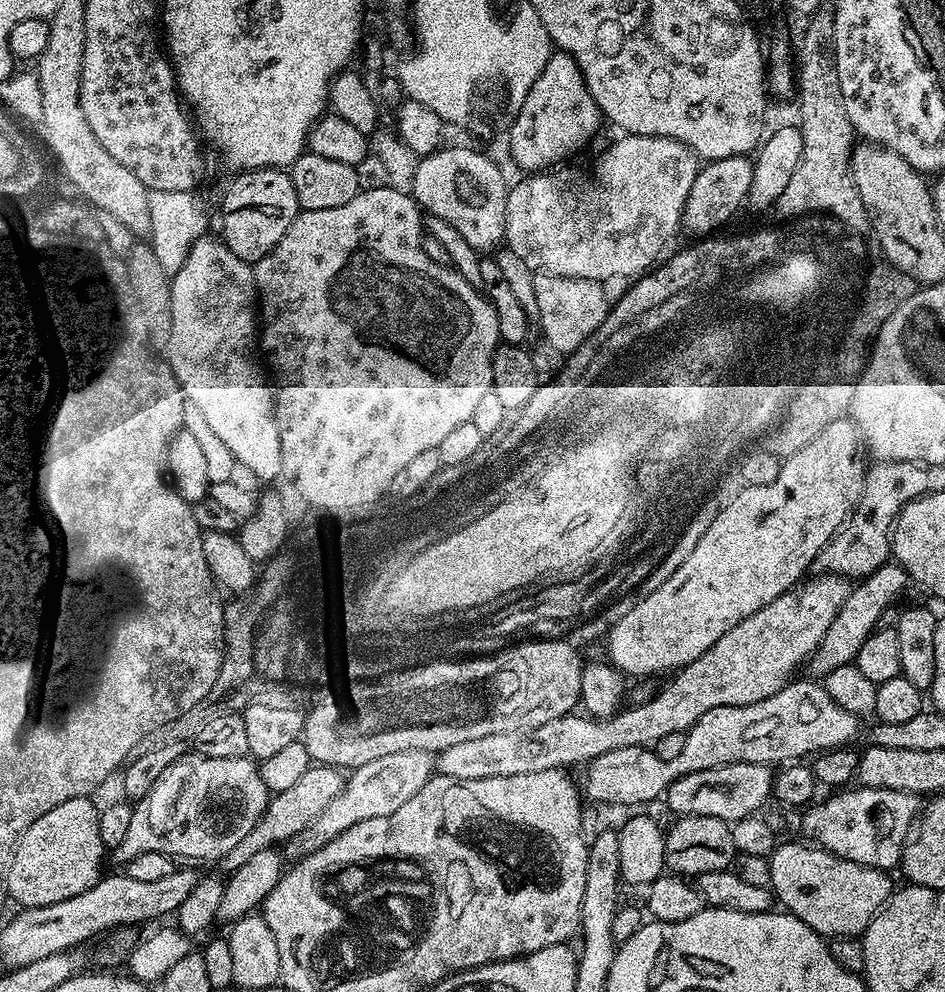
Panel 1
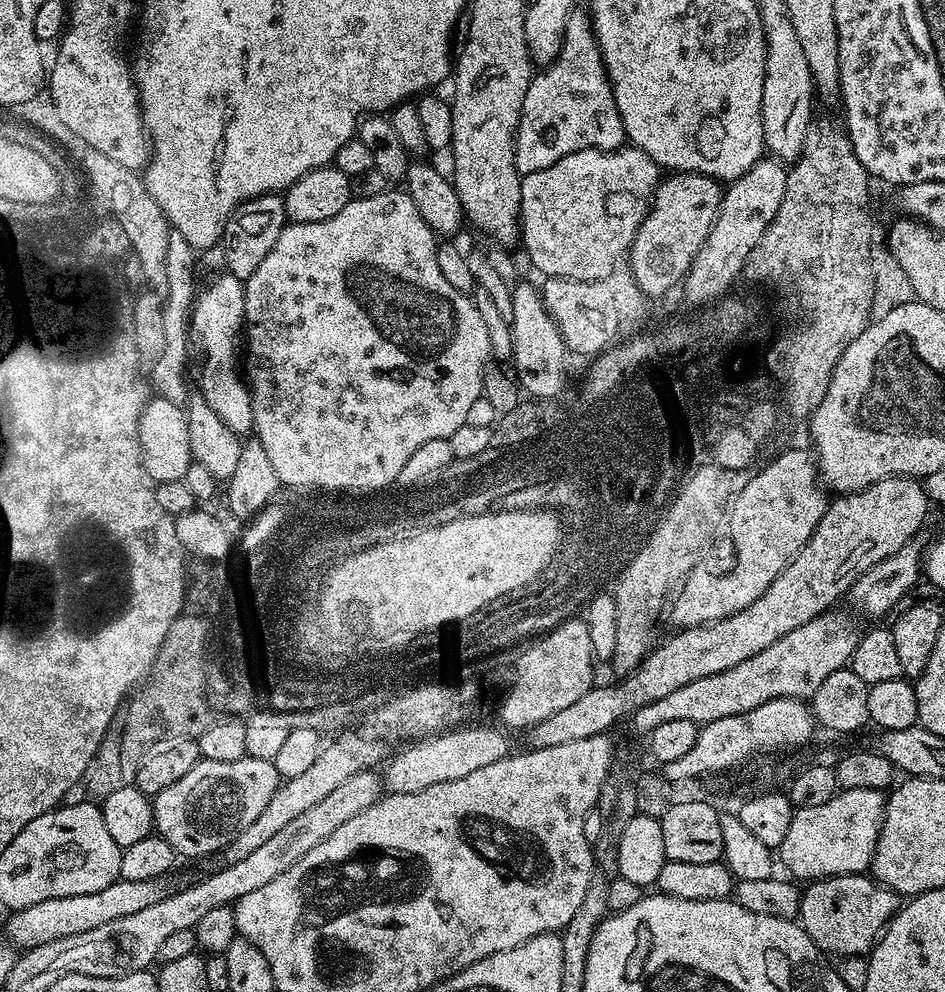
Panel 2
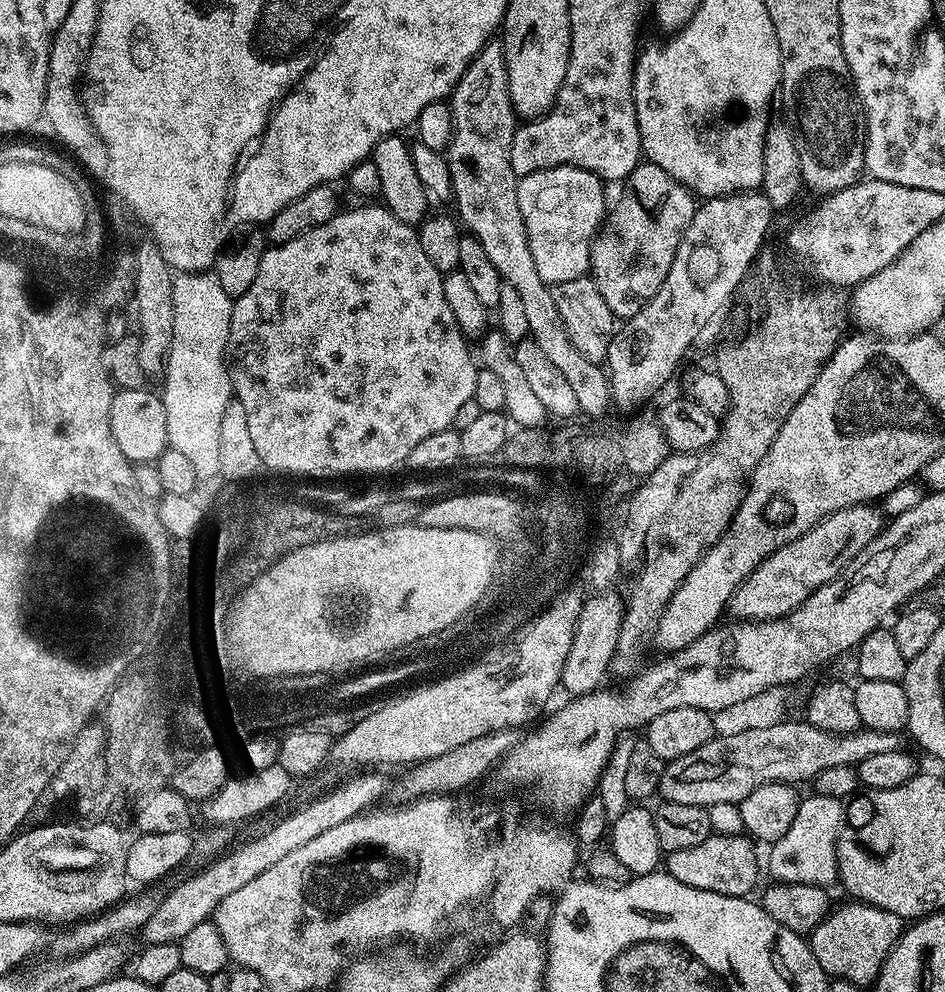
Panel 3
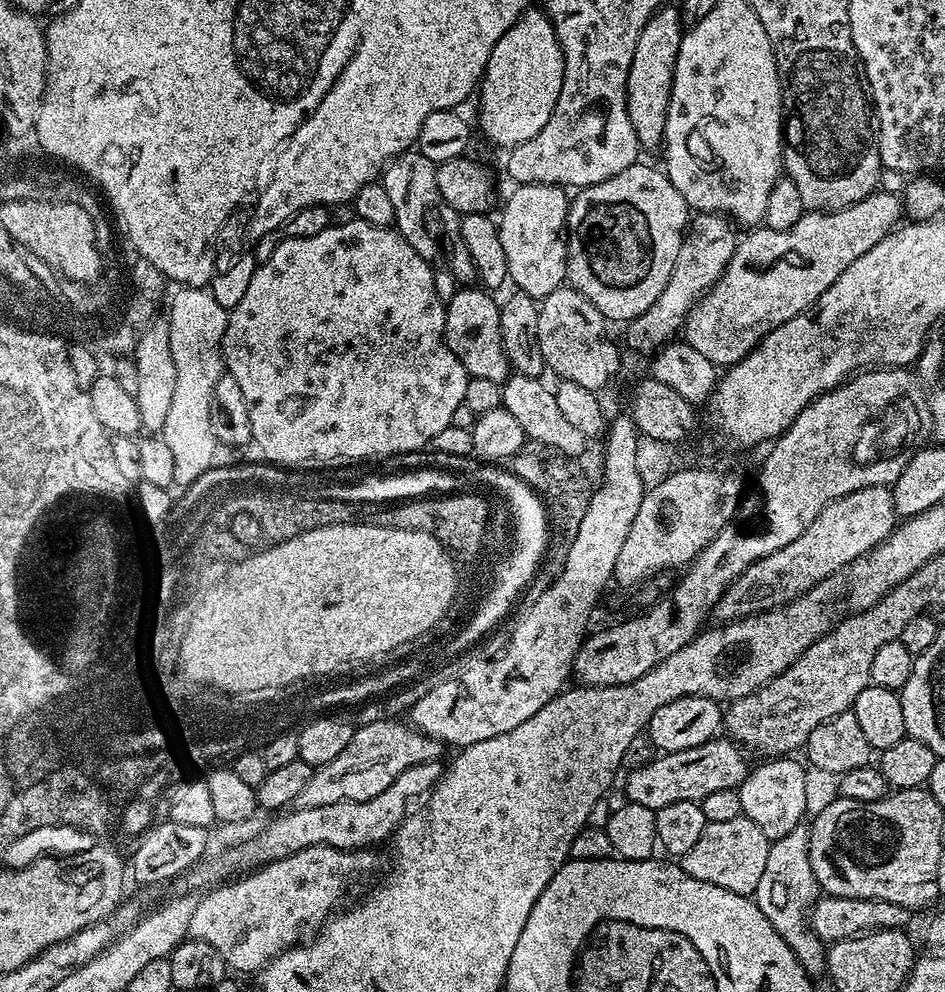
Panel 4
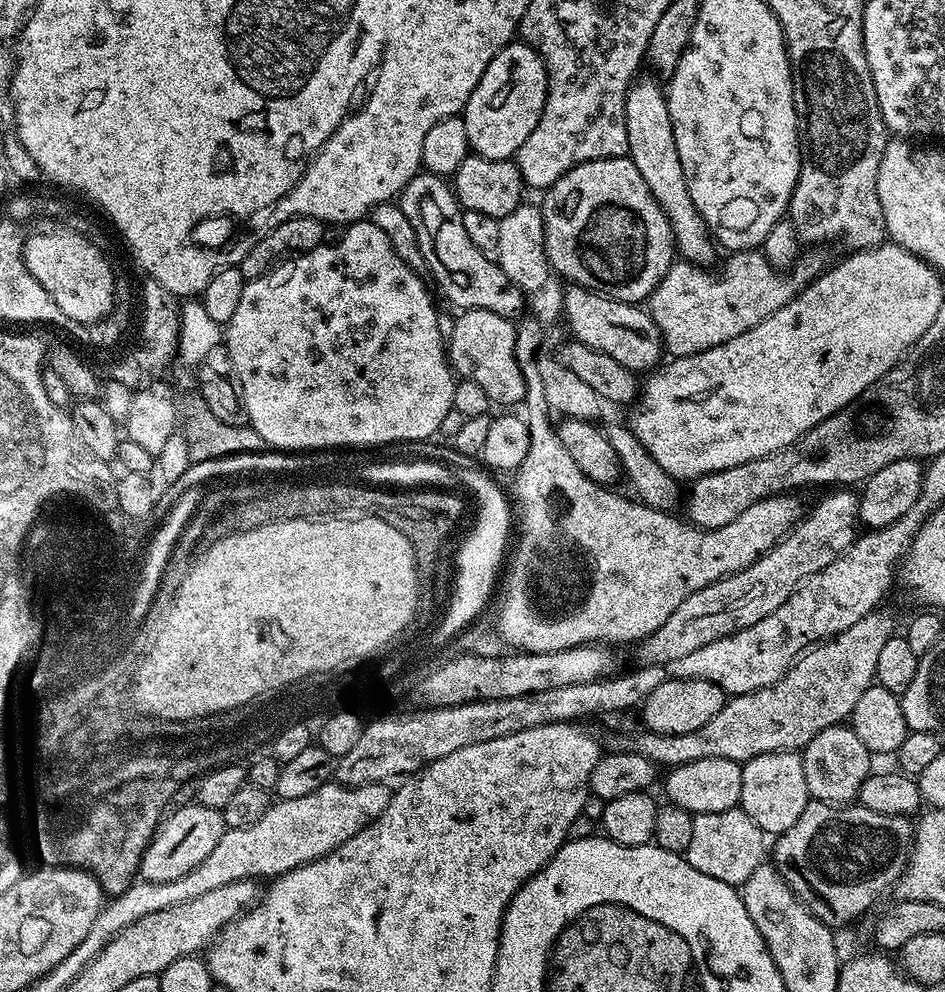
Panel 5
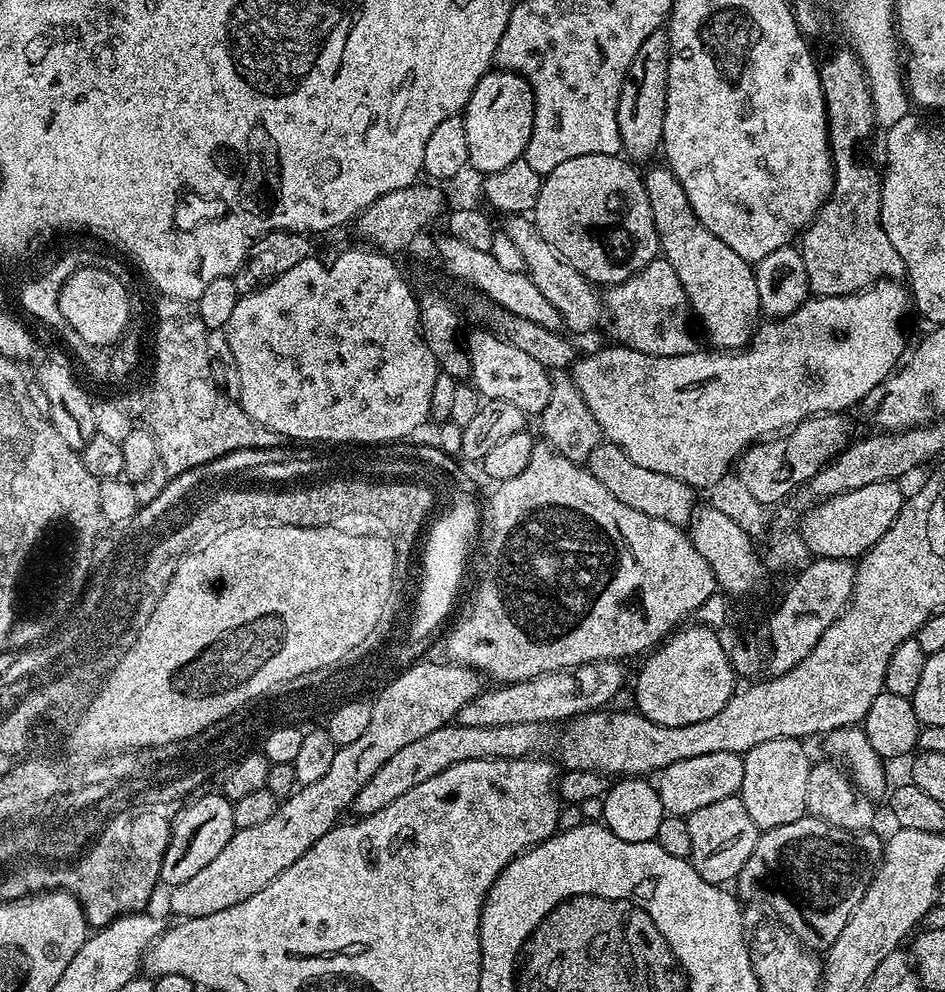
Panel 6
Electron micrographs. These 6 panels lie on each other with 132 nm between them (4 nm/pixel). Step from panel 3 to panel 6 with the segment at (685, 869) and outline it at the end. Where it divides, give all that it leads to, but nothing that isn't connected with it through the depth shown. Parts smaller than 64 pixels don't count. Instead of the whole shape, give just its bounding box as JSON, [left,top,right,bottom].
[686,795,761,886]

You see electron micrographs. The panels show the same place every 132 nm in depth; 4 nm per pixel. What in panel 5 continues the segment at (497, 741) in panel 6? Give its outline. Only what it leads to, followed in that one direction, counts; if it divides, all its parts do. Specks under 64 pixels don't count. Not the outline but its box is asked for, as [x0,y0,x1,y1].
[606,610,898,770]

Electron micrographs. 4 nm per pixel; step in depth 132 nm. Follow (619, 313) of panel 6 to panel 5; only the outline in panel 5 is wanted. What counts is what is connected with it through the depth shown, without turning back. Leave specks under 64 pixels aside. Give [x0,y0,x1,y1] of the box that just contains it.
[646,250,826,357]

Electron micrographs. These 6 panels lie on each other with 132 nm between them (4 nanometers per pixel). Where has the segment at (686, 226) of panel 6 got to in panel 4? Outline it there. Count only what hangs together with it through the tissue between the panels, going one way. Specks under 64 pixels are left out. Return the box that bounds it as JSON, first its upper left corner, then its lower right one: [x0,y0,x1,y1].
[626,2,684,149]

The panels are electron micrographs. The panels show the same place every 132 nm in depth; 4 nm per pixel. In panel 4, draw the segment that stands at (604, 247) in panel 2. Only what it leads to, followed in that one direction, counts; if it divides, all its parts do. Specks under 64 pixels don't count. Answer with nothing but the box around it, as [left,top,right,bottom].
[498,184,570,298]

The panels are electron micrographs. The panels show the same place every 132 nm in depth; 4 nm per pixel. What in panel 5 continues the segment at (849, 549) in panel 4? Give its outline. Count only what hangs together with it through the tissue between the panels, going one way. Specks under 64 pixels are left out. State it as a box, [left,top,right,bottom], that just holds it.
[639,490,860,665]

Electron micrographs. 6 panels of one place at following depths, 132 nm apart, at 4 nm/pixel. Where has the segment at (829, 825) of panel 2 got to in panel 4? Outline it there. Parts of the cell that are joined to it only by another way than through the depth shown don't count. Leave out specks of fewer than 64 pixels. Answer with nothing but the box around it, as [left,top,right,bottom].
[754,826,826,974]

